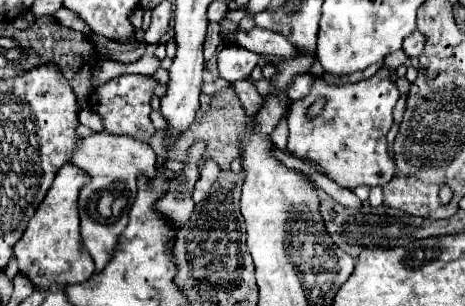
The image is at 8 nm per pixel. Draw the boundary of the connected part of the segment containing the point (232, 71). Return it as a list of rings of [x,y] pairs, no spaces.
[[[234,46],[234,48],[222,48],[218,52],[218,74],[220,78],[228,80],[228,82],[236,82],[236,80],[244,80],[246,76],[250,76],[250,72],[254,70],[254,66],[258,64],[258,54]]]

